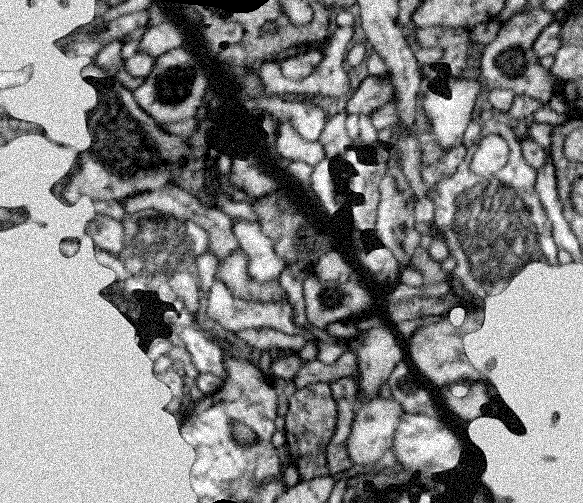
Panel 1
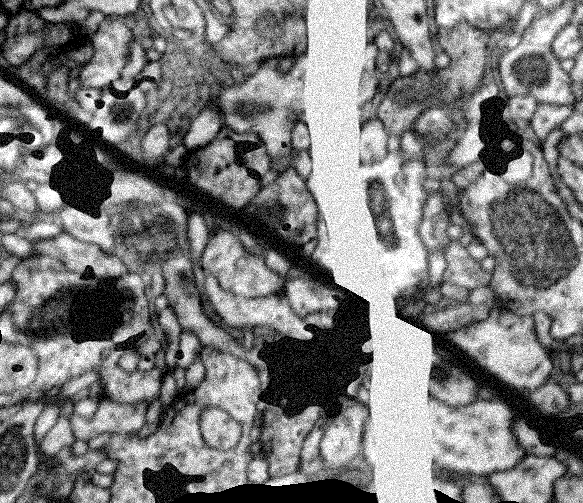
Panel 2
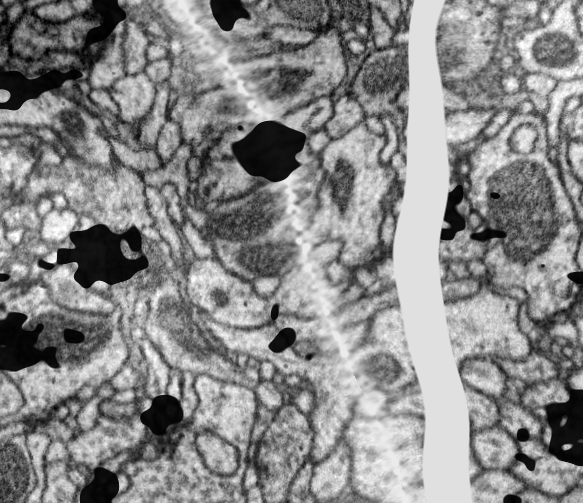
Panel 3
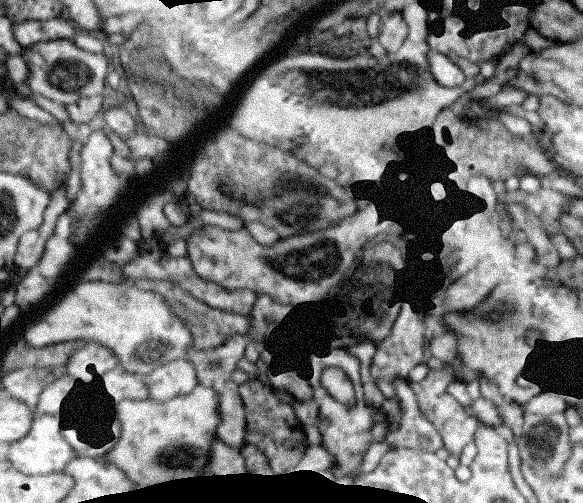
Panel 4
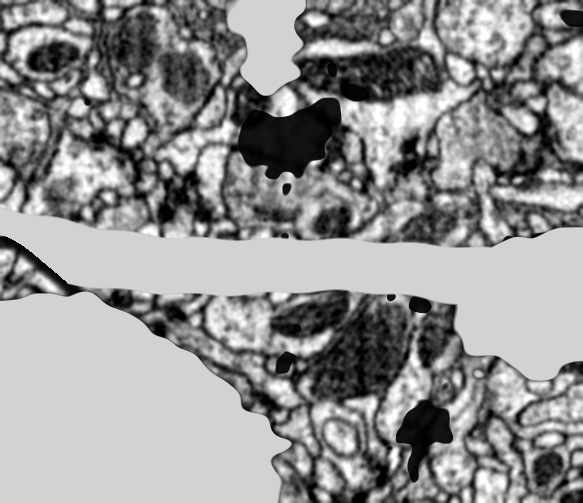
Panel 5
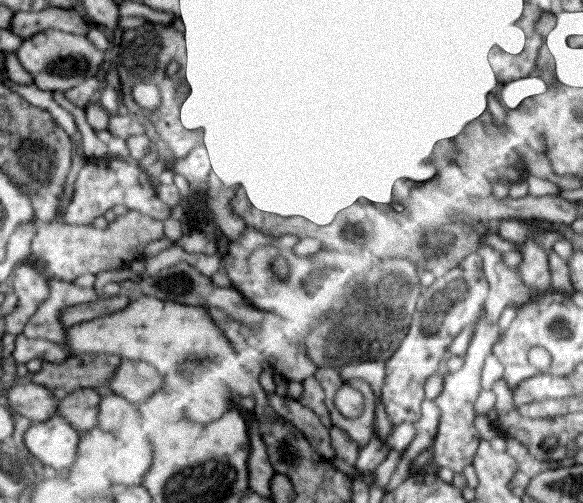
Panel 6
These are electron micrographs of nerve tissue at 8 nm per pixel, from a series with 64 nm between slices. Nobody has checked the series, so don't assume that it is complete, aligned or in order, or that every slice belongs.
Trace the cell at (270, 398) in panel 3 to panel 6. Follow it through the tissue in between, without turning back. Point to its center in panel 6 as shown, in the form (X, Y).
(312, 395)

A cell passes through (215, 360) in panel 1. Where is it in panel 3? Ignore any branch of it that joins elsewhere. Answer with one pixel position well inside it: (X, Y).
(174, 388)

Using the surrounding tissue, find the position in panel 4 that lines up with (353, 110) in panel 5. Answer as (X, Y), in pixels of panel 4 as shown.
(343, 123)

